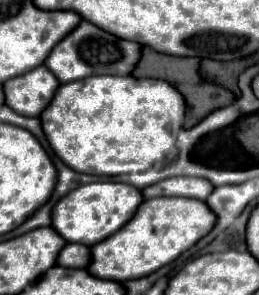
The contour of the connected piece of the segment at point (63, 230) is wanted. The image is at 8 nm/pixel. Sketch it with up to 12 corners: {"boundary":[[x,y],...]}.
{"boundary":[[88,183],[52,209],[68,243],[96,245],[126,225],[142,193]]}

